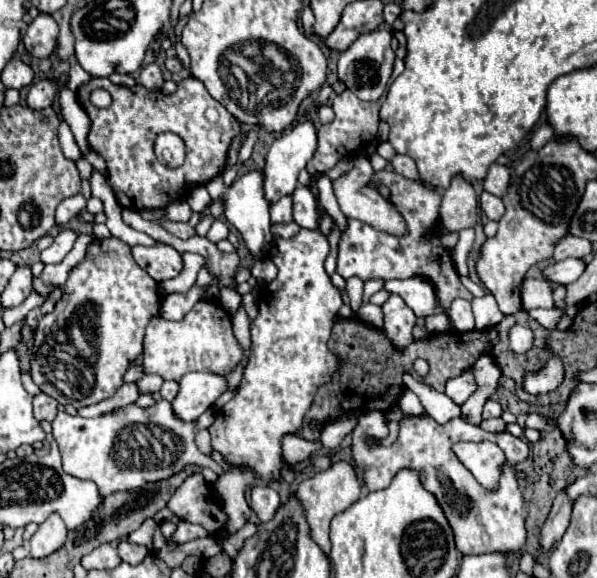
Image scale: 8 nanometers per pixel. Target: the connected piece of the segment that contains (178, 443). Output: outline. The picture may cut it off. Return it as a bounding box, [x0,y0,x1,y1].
[53,399,223,497]

